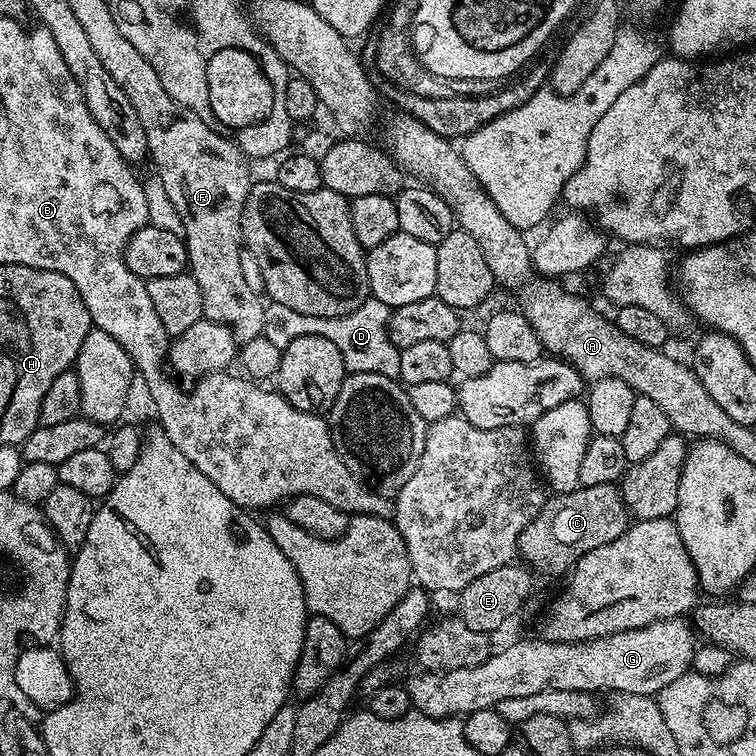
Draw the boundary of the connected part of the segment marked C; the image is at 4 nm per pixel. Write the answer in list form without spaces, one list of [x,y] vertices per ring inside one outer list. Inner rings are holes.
[[[603,484],[589,488],[579,487],[575,488],[573,492],[552,494],[545,499],[540,513],[528,523],[526,530],[522,530],[516,543],[516,551],[519,559],[533,573],[539,574],[541,572],[544,576],[561,575],[560,577],[563,577],[578,558],[582,558],[598,546],[606,546],[610,542],[614,542],[614,538],[618,538],[627,530],[629,523],[630,513],[616,484]]]

